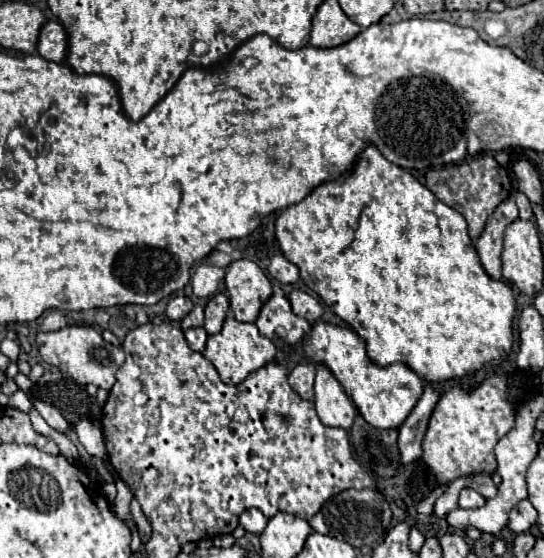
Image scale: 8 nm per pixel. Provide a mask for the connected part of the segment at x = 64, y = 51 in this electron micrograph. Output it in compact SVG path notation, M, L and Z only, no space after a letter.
M48 21L38 37L38 53L54 63L64 63L68 55L68 37L58 21Z

